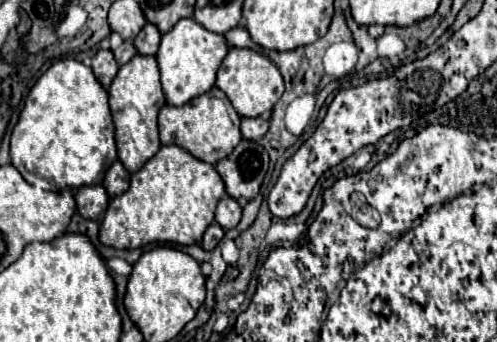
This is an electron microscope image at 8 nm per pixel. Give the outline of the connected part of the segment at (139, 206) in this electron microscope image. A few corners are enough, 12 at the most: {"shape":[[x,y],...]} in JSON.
{"shape":[[163,145],[109,201],[99,241],[201,243],[225,183]]}

